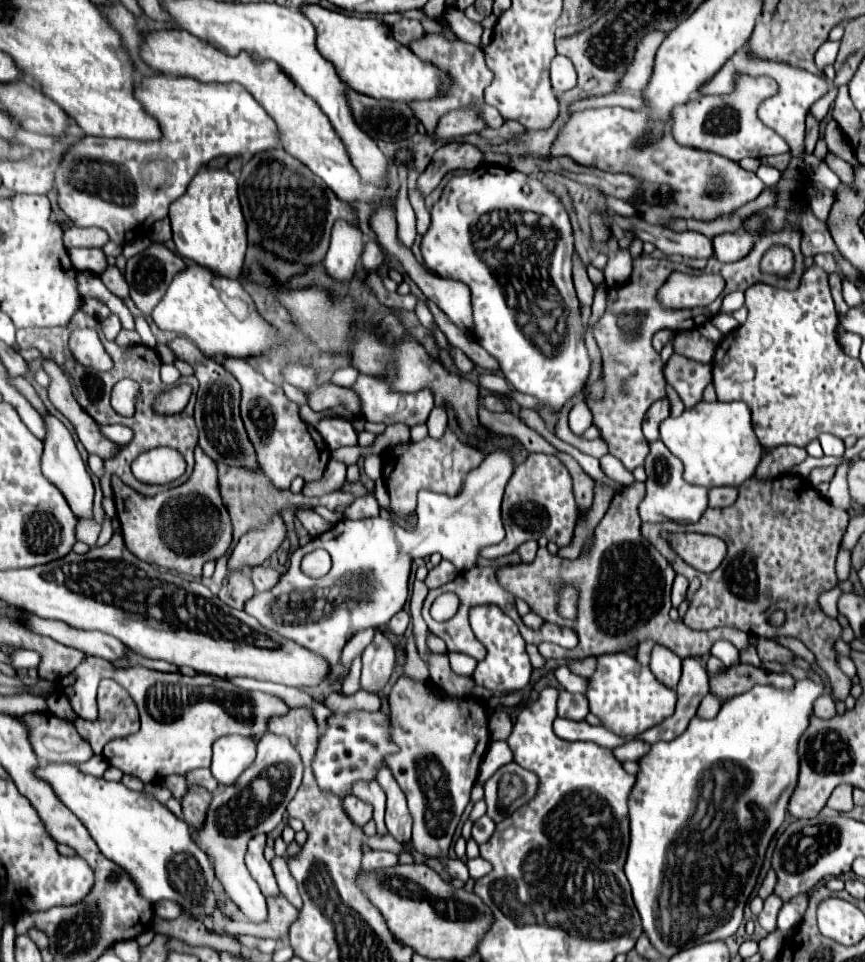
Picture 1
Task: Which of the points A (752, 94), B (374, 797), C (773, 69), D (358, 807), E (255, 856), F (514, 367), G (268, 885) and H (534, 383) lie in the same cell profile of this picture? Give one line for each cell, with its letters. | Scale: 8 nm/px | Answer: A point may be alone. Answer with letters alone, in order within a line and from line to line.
A
B
C
D
E G
F H

